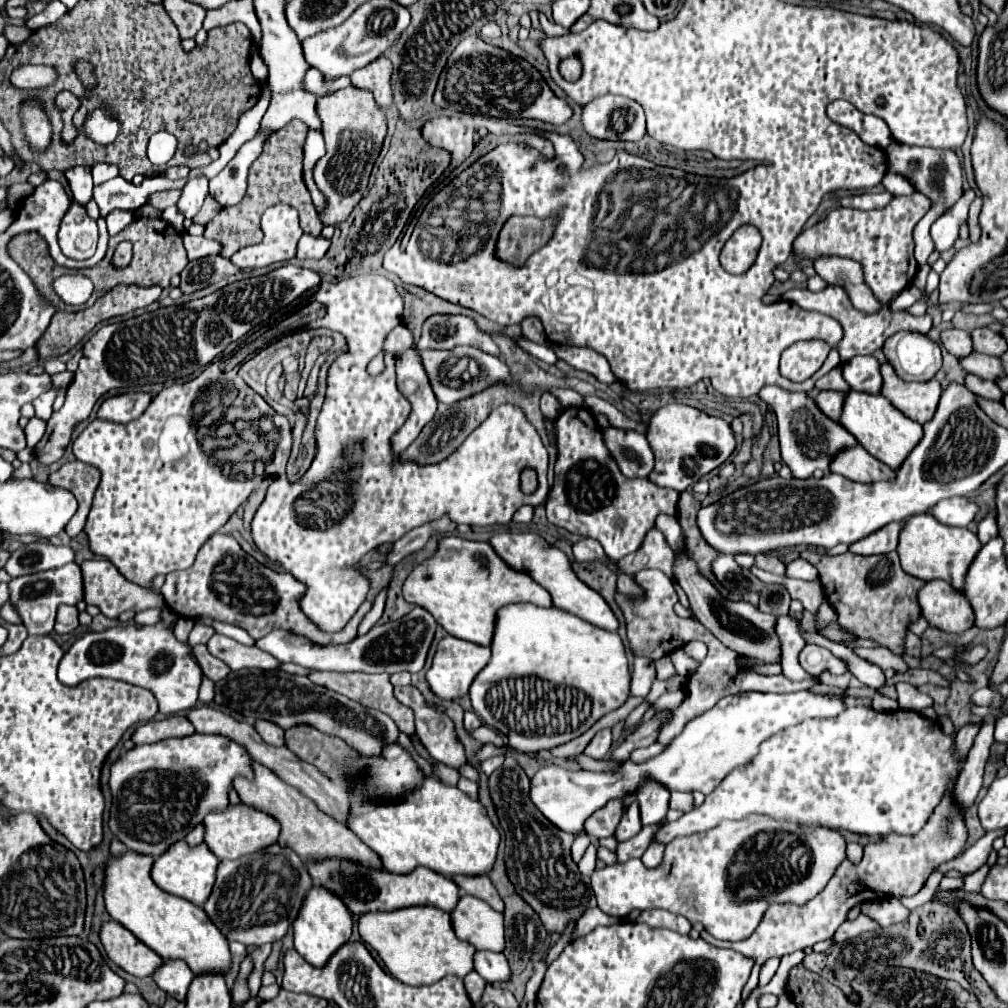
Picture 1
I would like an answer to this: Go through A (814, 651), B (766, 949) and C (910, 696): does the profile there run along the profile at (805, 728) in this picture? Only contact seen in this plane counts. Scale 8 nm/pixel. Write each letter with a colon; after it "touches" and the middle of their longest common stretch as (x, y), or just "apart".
A: apart
B: touches (919, 830)
C: touches (910, 709)

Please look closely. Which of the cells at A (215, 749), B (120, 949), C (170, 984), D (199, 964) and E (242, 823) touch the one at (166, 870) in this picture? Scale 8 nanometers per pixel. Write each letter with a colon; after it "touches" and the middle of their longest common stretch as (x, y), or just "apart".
A: touches (169, 846)
B: apart
C: apart
D: touches (167, 891)
E: touches (211, 850)

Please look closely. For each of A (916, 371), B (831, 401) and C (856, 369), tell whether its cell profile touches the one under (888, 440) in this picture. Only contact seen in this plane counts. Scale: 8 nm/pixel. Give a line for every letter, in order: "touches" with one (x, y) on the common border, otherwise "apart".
A: apart
B: touches (843, 406)
C: touches (864, 392)

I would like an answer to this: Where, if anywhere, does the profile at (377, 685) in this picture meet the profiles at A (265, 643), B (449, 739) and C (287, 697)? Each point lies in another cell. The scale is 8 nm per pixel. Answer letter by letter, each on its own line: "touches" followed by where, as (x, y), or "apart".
A: touches (352, 671)
B: touches (405, 705)
C: touches (355, 701)

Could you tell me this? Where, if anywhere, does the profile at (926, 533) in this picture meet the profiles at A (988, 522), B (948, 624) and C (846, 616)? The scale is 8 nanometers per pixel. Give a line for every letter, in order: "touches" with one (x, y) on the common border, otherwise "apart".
A: touches (979, 539)
B: touches (947, 583)
C: touches (906, 571)

